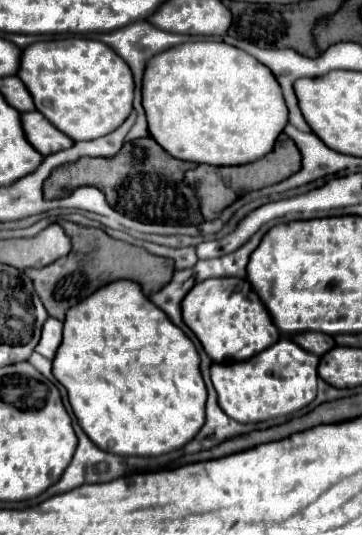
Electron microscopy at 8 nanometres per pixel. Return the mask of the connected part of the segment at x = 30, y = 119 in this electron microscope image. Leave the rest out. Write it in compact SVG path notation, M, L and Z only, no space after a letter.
M39 111L23 113L21 121L23 121L23 129L25 129L25 135L27 135L29 143L41 155L57 153L59 149L69 149L71 145L75 145L73 139L69 139L65 133L55 129Z

